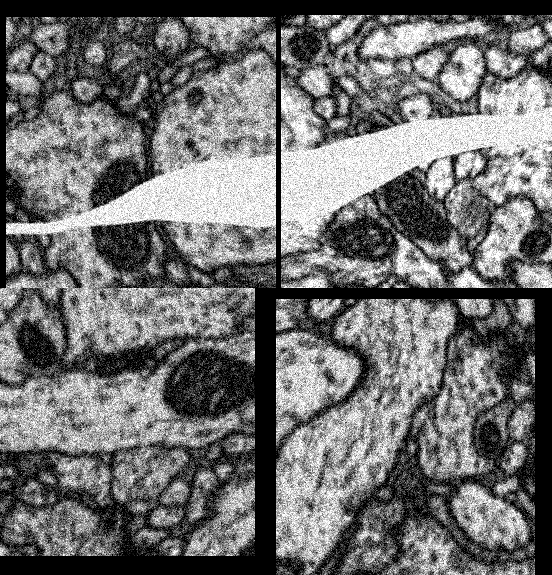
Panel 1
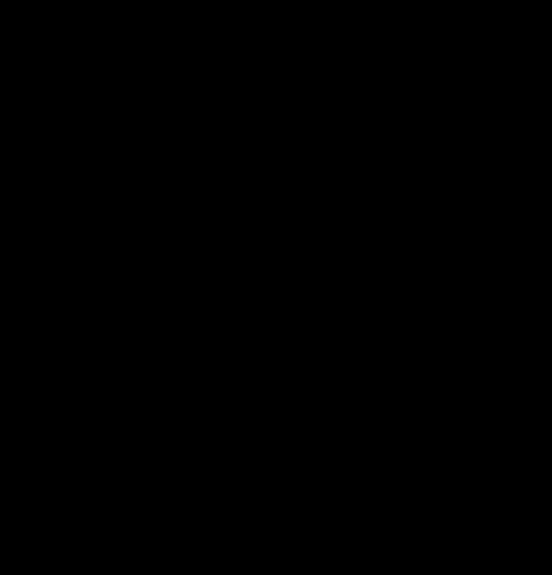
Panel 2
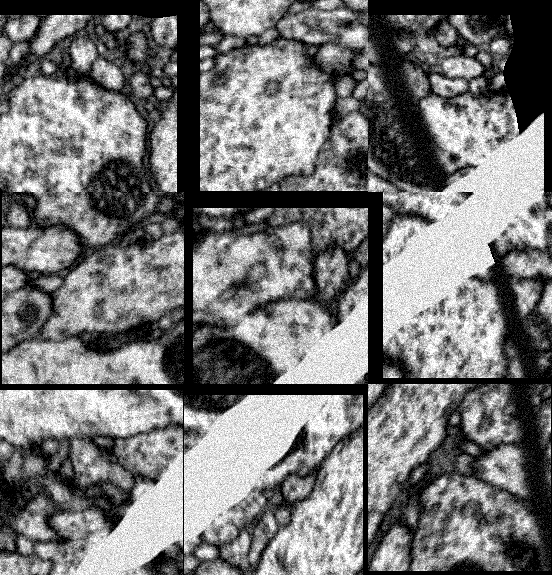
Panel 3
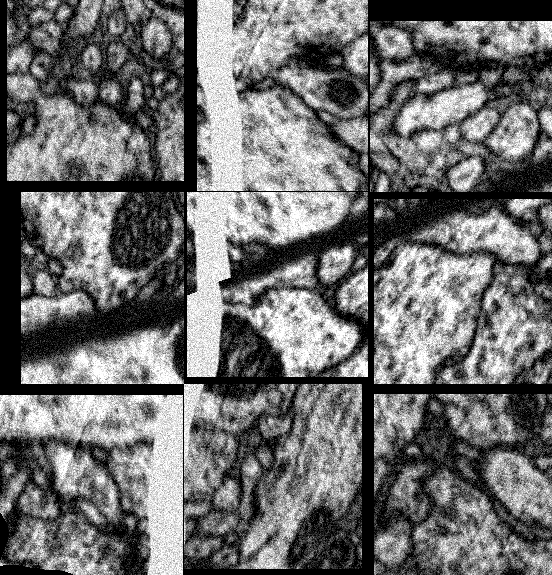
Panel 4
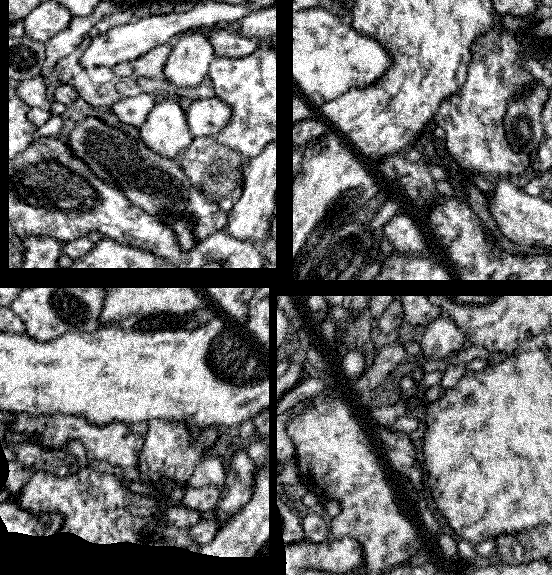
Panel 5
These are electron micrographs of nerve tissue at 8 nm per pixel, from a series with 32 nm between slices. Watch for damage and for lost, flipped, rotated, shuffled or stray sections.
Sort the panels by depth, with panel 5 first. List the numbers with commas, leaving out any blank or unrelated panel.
5, 1, 4, 3

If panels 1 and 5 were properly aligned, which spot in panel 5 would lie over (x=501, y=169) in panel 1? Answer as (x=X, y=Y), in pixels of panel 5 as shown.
(x=247, y=120)

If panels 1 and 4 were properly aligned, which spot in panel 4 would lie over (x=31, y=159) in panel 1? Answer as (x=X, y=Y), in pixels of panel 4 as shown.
(x=49, y=196)

